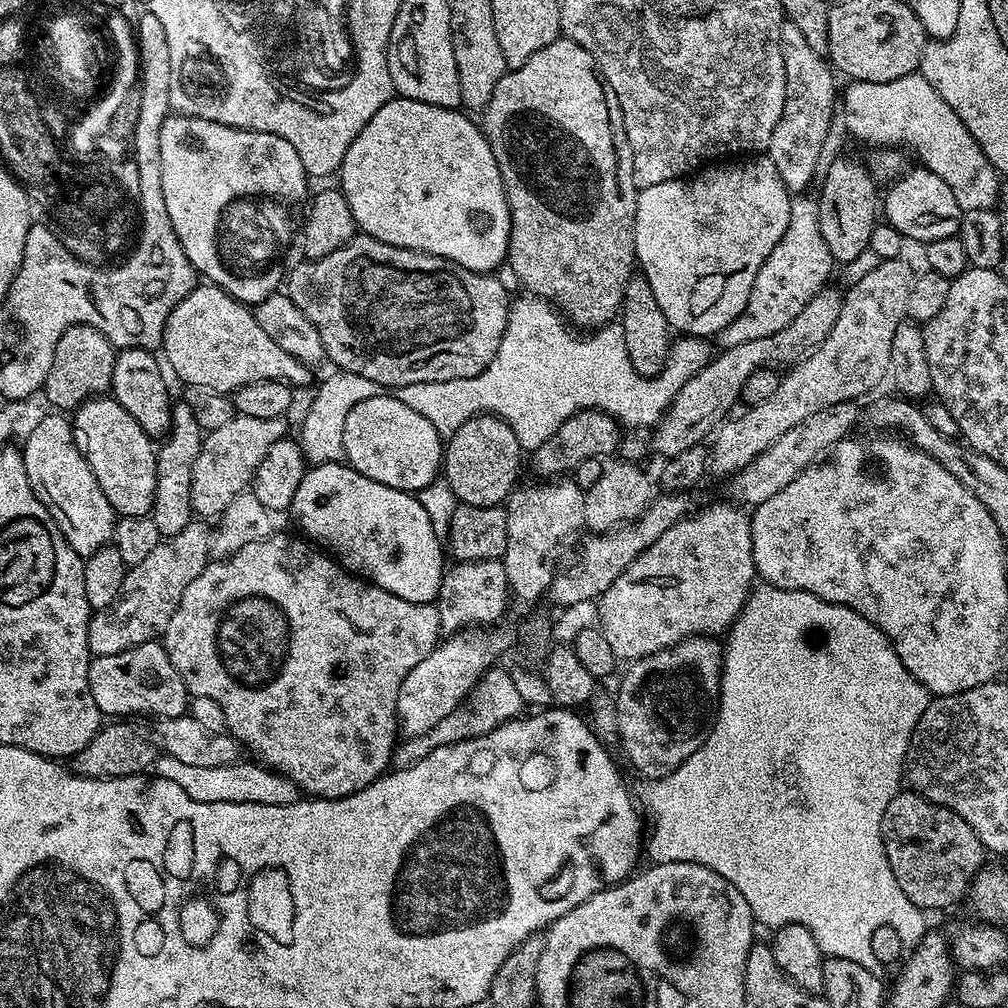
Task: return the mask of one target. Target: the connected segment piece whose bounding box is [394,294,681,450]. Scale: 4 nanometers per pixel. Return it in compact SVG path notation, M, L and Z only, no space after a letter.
M531 294L521 297L521 300L511 301L506 334L502 334L502 346L498 346L494 362L490 362L490 366L482 370L482 374L474 378L454 378L450 382L418 382L414 386L402 386L394 392L398 402L406 402L406 406L410 406L414 414L422 414L422 418L430 421L430 426L434 426L434 430L438 430L442 438L453 436L458 426L462 426L462 422L466 422L471 416L500 416L508 423L510 430L514 430L520 447L524 450L535 450L542 446L542 442L546 442L546 438L550 438L550 434L554 434L554 430L558 430L558 426L562 426L566 418L570 418L575 412L585 412L588 408L597 408L628 428L652 428L659 424L664 411L672 405L681 381L671 380L668 374L651 378L637 374L630 362L620 323L605 324L603 328L581 334L569 327L564 317L547 300Z

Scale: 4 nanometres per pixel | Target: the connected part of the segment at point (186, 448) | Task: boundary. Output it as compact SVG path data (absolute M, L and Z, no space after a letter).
M182 402L173 403L172 421L168 423L168 431L156 448L156 481L150 513L161 537L179 534L194 519L190 502L190 482L194 482L194 462L198 462L198 450L202 450L205 435L204 429L200 428L198 421L194 419L190 406Z

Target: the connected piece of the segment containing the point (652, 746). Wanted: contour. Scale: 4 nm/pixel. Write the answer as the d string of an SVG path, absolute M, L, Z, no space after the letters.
M690 636L681 644L663 648L654 654L644 656L640 660L631 661L631 663L625 667L628 669L625 670L624 677L620 680L620 689L615 689L614 692L616 713L618 714L618 730L616 734L618 737L618 744L624 747L624 752L628 755L629 762L648 779L648 782L666 779L671 772L676 772L678 770L678 766L682 766L682 762L686 762L686 758L690 758L690 754L694 754L694 750L698 750L698 746L702 746L702 742L706 742L708 732L712 728L713 716L720 699L720 665L723 664L723 662L724 653L719 639L711 636Z

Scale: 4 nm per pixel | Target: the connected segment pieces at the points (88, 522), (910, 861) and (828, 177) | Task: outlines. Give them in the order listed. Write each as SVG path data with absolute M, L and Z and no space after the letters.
M46 414L42 422L38 422L38 426L34 426L34 430L30 430L30 434L23 437L22 451L26 462L26 478L30 478L30 486L38 502L46 506L46 510L63 532L68 545L81 558L93 556L99 548L105 547L112 539L112 531L116 529L118 517L110 502L106 502L106 494L102 494L102 486L98 486L98 478L94 478L94 470L90 470L86 458L78 450L72 433L71 419L64 414Z
M901 790L894 798L890 798L890 806L886 806L886 814L882 814L882 842L886 850L886 858L898 886L902 886L902 894L914 902L914 906L925 910L931 908L948 908L960 899L969 895L972 880L976 873L985 867L986 850L982 842L978 842L978 834L954 814L954 810L946 810L946 806L938 806L917 792Z
M836 160L828 168L828 173L819 181L820 196L818 206L818 226L822 226L822 239L830 249L833 261L843 266L853 262L862 251L868 250L870 230L878 222L877 181L863 163L856 160Z

